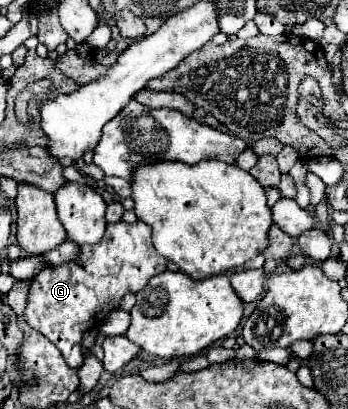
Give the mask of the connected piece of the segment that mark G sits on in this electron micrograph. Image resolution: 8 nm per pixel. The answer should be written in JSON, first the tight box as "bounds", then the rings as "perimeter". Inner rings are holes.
{"bounds":[25,221,167,367],"perimeter":[[[141,221],[109,223],[103,239],[97,245],[81,247],[81,261],[83,265],[47,265],[43,271],[39,271],[31,281],[25,307],[27,323],[43,333],[63,353],[69,367],[83,365],[83,333],[91,327],[99,327],[105,315],[119,307],[123,295],[141,291],[151,277],[167,269],[167,261],[151,243],[151,227]]]}

